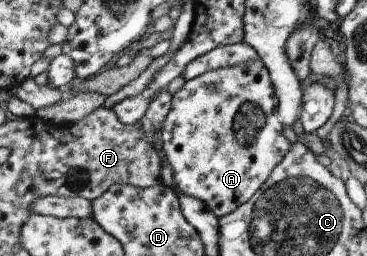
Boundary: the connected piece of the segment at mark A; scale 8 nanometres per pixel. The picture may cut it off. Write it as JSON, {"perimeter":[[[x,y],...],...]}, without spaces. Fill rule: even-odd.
{"perimeter":[[[262,59],[246,64],[208,71],[175,92],[173,109],[165,120],[161,139],[174,168],[174,188],[178,194],[194,196],[210,206],[222,219],[247,203],[269,180],[276,166],[286,158],[294,143],[284,136],[284,123],[279,113],[280,98],[274,88],[270,71]]]}

